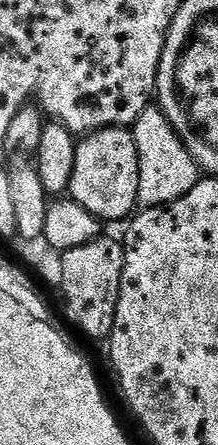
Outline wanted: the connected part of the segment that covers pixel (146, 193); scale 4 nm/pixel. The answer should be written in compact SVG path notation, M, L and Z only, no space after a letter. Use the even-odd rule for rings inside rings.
M150 107L139 115L139 119L131 127L131 132L137 144L137 162L139 163L139 191L137 203L141 209L154 209L160 205L171 203L199 180L199 170L195 159L187 151L185 144L179 139L171 123L161 114L160 108Z

